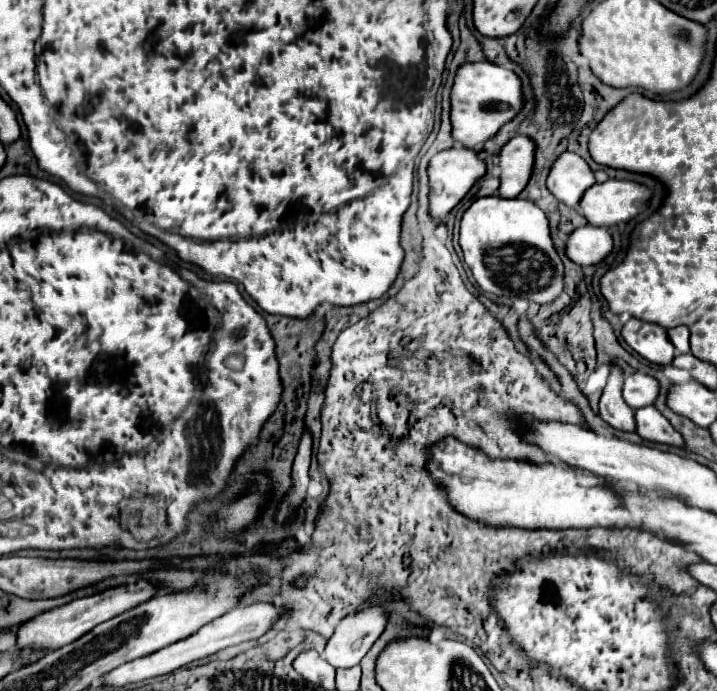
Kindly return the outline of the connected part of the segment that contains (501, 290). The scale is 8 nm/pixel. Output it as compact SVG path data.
M484 196L476 198L464 212L460 224L460 246L474 280L494 296L522 296L546 304L564 288L564 266L552 244L546 214L522 198Z

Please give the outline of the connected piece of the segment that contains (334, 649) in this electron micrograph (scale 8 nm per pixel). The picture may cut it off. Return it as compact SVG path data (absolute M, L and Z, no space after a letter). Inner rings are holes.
M368 606L342 618L326 644L324 658L334 668L356 666L384 632L388 616L390 614L384 606Z

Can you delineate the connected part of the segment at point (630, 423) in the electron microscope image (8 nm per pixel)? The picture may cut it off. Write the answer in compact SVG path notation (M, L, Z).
M612 368L608 386L600 398L600 418L616 430L634 432L636 430L634 410L628 408L628 404L624 404L624 398L620 396L620 380L624 380L622 370Z

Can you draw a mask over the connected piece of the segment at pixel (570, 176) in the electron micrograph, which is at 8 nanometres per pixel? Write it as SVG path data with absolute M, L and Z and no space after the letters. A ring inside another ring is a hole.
M562 152L546 178L548 190L564 204L574 208L582 194L594 184L594 174L584 158L580 158L574 152Z

